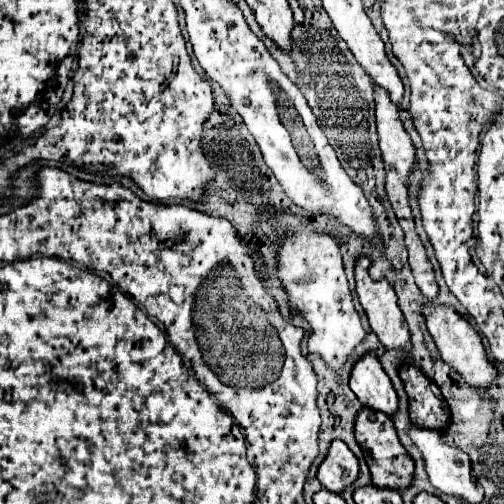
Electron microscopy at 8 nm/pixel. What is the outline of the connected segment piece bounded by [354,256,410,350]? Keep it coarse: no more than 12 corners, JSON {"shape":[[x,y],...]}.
{"shape":[[356,258],[356,294],[386,348],[410,348],[408,324],[388,280]]}

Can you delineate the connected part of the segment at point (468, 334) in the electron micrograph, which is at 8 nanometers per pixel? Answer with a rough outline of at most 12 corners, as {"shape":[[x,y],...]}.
{"shape":[[422,304],[442,360],[478,390],[496,380],[480,334],[452,306]]}

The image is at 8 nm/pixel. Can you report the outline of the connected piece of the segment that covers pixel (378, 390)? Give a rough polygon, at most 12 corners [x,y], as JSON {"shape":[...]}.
{"shape":[[374,352],[352,366],[350,388],[388,416],[398,396]]}

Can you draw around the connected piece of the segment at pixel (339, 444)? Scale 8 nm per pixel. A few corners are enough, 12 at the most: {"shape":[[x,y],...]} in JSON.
{"shape":[[332,440],[318,480],[340,494],[358,478],[358,458]]}

